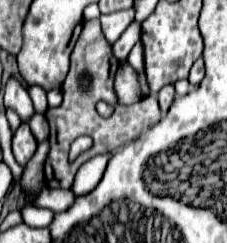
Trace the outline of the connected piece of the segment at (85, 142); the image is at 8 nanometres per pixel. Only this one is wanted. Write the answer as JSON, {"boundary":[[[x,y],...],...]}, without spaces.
{"boundary":[[[82,136],[82,138],[76,138],[72,142],[72,148],[70,148],[70,160],[76,160],[82,152],[86,152],[88,148],[92,148],[92,138],[88,136]]]}

